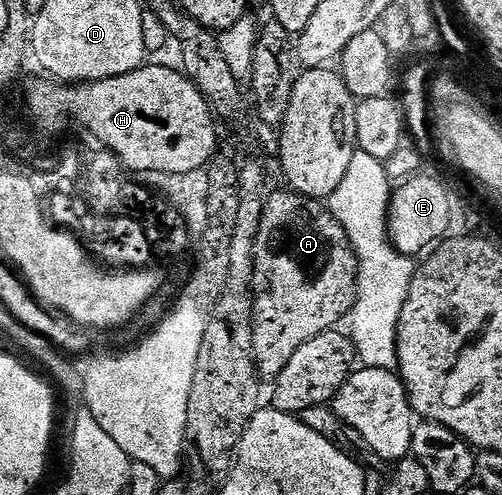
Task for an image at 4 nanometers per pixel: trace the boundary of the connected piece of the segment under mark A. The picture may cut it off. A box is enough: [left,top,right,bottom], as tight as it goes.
[252,189,358,380]

